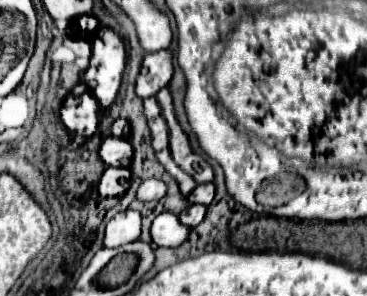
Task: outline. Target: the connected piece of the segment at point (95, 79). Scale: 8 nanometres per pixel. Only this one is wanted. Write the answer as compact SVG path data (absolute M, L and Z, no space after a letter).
M98 28L96 36L94 36L94 42L92 42L90 68L84 72L82 82L88 86L90 94L94 94L98 98L98 104L102 108L108 108L116 100L124 70L126 70L126 48L124 48L122 38L112 28Z

